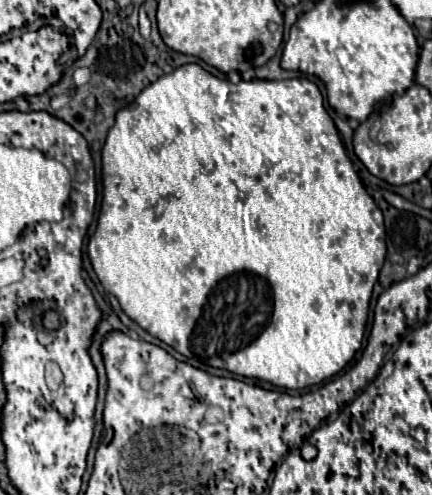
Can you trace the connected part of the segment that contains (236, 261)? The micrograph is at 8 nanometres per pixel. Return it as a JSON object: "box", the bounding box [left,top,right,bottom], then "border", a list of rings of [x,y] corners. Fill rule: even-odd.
{"box":[87,63,386,389],"border":[[[189,63],[189,65],[181,65],[177,67],[173,73],[159,77],[155,83],[151,83],[149,87],[145,87],[137,99],[125,107],[123,111],[117,113],[117,121],[115,125],[109,129],[107,141],[103,145],[103,203],[101,203],[101,211],[99,211],[99,221],[97,221],[97,229],[89,239],[87,245],[87,255],[89,261],[101,281],[101,285],[105,287],[107,293],[115,295],[121,309],[127,313],[129,319],[133,319],[139,327],[143,327],[149,335],[161,339],[163,343],[167,343],[169,347],[175,347],[177,343],[177,351],[189,359],[201,361],[205,365],[213,365],[213,367],[221,367],[221,369],[229,369],[231,373],[243,375],[243,377],[255,377],[261,381],[269,381],[277,387],[285,387],[285,389],[303,389],[315,383],[321,383],[329,377],[333,377],[335,373],[339,373],[357,353],[357,349],[361,347],[363,341],[363,333],[365,333],[365,323],[367,323],[367,315],[369,315],[369,301],[371,301],[371,293],[373,293],[373,285],[377,283],[379,271],[386,259],[386,242],[385,242],[385,223],[383,223],[383,213],[381,209],[375,205],[373,197],[365,191],[359,175],[353,169],[351,159],[347,157],[339,131],[333,123],[333,119],[329,117],[329,113],[323,107],[323,95],[319,91],[319,87],[309,81],[305,77],[285,79],[285,81],[267,81],[267,79],[251,79],[251,81],[241,80],[241,83],[233,85],[227,79],[219,79],[215,75],[211,75],[209,71],[205,71],[201,65],[197,63]]]}

